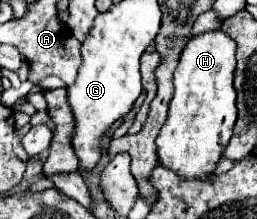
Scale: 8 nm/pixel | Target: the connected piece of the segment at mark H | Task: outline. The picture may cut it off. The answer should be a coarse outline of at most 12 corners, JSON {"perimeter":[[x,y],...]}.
{"perimeter":[[193,37],[155,145],[209,181],[237,119],[235,41]]}

